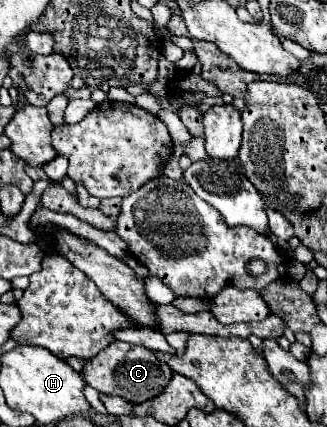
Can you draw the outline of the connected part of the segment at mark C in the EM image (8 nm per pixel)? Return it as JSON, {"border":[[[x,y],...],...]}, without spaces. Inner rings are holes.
{"border":[[[115,340],[105,350],[101,350],[95,358],[85,362],[83,376],[85,376],[87,384],[93,386],[101,394],[123,396],[131,404],[141,404],[145,400],[159,396],[163,392],[163,388],[169,384],[173,372],[165,362],[157,360],[151,350]],[[113,384],[115,384],[115,388],[113,388]]]}

